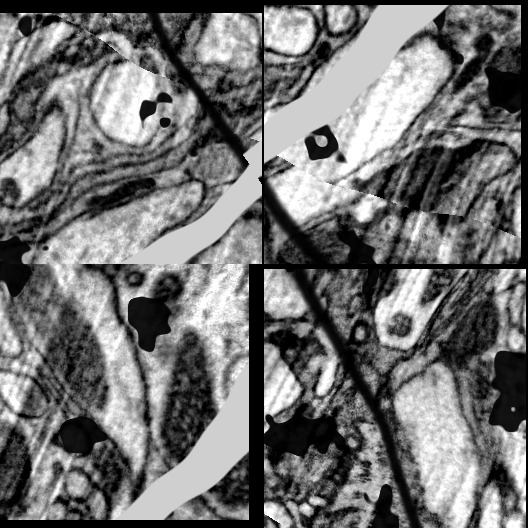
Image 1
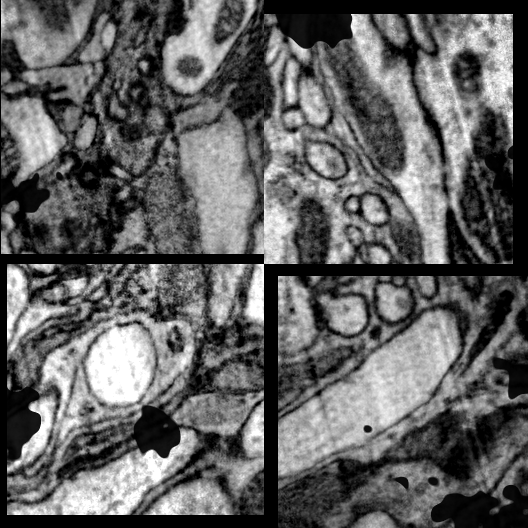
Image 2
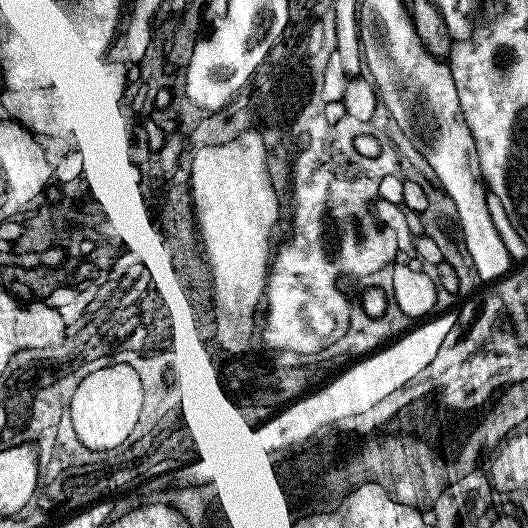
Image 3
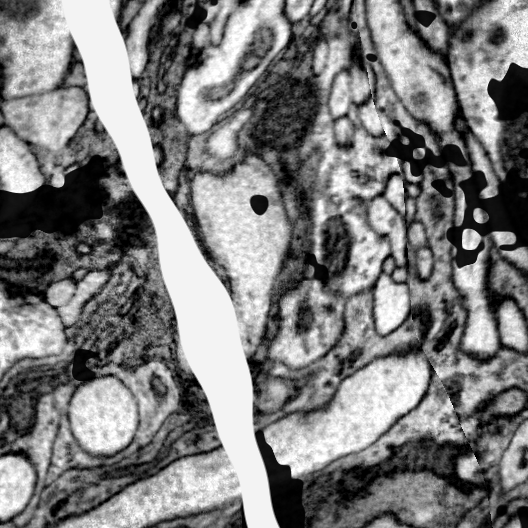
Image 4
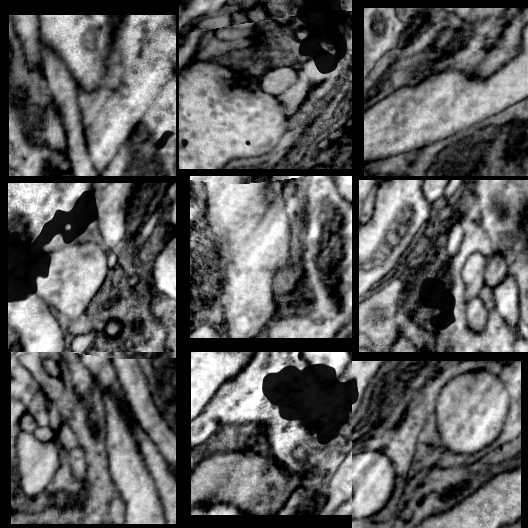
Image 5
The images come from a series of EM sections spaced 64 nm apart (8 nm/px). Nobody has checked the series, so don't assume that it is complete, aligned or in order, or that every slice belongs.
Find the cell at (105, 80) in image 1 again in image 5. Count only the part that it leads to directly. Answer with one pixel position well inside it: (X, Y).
(471, 410)

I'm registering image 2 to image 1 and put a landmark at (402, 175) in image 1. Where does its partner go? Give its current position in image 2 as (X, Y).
(439, 431)

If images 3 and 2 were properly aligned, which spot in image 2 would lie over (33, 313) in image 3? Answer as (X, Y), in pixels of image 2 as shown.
(51, 280)

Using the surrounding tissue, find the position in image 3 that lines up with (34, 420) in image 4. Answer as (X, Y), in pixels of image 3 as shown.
(37, 421)

